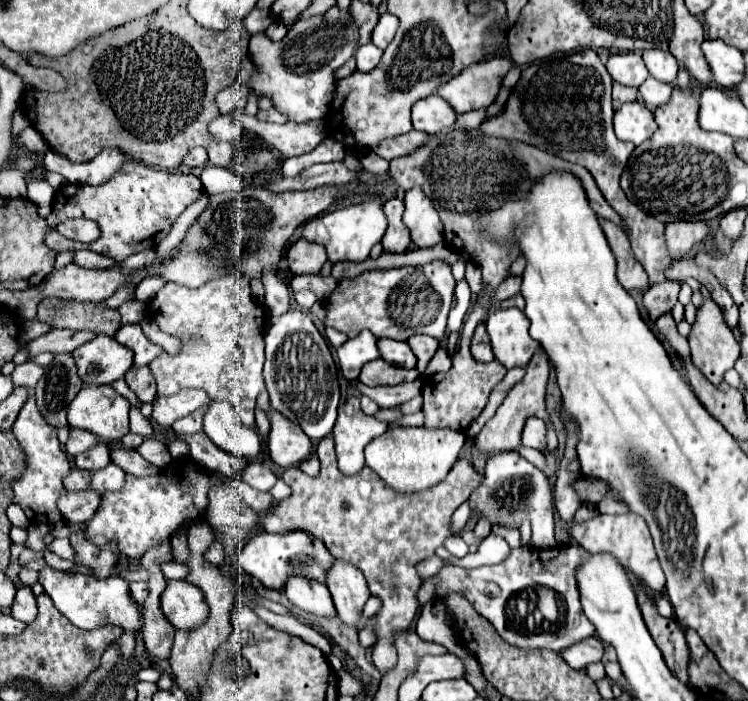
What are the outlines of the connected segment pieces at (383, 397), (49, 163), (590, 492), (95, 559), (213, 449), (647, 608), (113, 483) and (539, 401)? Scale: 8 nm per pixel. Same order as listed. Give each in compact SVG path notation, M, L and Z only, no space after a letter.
M417 378L413 382L403 382L397 386L377 386L377 388L369 388L359 384L361 394L369 396L371 400L375 400L379 404L379 408L395 408L407 400L411 400L413 396L417 396L421 392L423 382Z
M105 148L87 164L73 164L71 160L63 158L53 150L47 150L43 156L43 164L47 166L47 170L59 172L69 182L91 184L91 186L99 186L107 182L107 178L111 178L115 170L121 170L121 166L127 160L131 160L131 156L117 148Z
M585 476L579 478L575 482L575 490L583 502L591 502L591 504L597 504L607 496L607 484L603 480L597 480L597 478L595 480L585 478Z
M83 532L71 534L69 540L75 550L75 564L77 566L91 568L95 578L109 578L111 576L111 570L117 562L117 556L111 548L97 548L83 536Z
M203 432L199 434L183 434L179 436L179 440L187 442L191 452L193 452L193 460L199 462L201 466L213 470L213 472L219 472L221 476L227 476L231 480L237 480L239 478L239 470L243 470L243 466L247 464L245 460L241 458L235 458L233 454L227 454L223 450L219 450Z
M645 590L637 592L637 602L643 612L643 620L665 658L665 664L679 680L683 680L683 684L687 684L687 662L691 660L691 654L687 650L683 628L675 620L659 616L653 598Z
M109 464L107 468L97 470L91 476L91 488L99 494L105 494L107 490L121 490L123 482L125 482L125 472L115 464Z
M537 352L529 366L527 366L527 374L525 378L509 392L509 396L505 398L505 402L497 408L495 416L485 424L485 428L477 434L475 444L481 452L501 452L501 450L513 450L519 446L521 442L521 432L523 426L527 422L527 418L537 416L547 420L547 412L545 412L545 384L547 384L547 376L549 376L549 358L545 352Z

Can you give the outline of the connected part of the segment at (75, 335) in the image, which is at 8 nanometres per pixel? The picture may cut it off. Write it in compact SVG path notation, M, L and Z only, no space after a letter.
M49 330L45 336L39 336L37 340L31 340L25 348L29 350L29 360L33 360L41 352L51 354L63 354L73 352L75 348L83 346L95 338L93 332L73 332L73 330Z

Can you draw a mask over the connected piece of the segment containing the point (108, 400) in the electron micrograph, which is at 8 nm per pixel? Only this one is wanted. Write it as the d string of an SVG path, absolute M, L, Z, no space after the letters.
M83 386L77 398L69 406L69 424L71 428L81 428L93 432L105 442L121 440L129 434L129 402L113 390L113 386Z

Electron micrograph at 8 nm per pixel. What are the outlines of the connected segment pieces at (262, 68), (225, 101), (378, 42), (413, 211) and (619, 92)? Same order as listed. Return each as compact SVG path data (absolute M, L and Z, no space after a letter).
M329 8L321 16L297 20L281 42L269 40L267 34L253 34L249 42L249 56L255 64L257 76L247 86L273 102L273 108L287 114L289 122L303 124L323 118L329 112L329 104L335 90L335 70L343 66L357 50L359 26L351 22L349 10Z
M233 82L229 88L225 88L223 92L217 94L215 102L217 102L217 108L221 114L229 114L233 112L235 108L245 108L247 104L247 98L249 98L249 88L241 82Z
M389 12L381 14L381 18L379 18L379 22L377 22L375 30L373 30L373 44L377 48L385 50L391 44L391 40L395 38L397 28L399 28L399 20L393 14L389 14Z
M411 188L405 194L403 222L409 228L411 242L417 248L431 248L443 240L443 224L421 188Z
M613 82L613 108L615 110L621 104L633 102L633 100L637 100L637 88L627 88L627 86L621 86L619 82Z

